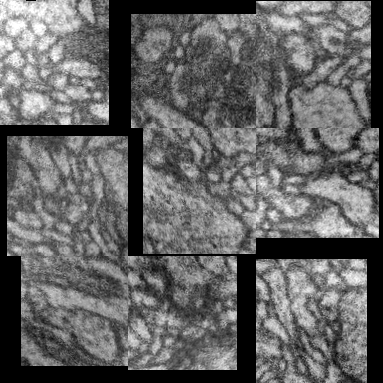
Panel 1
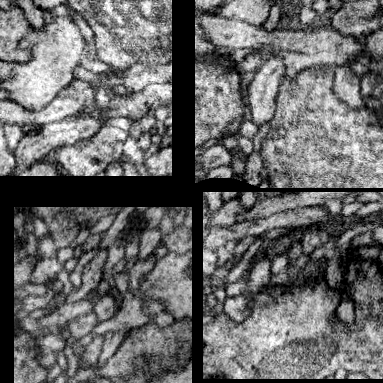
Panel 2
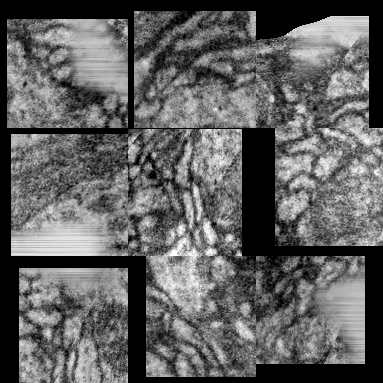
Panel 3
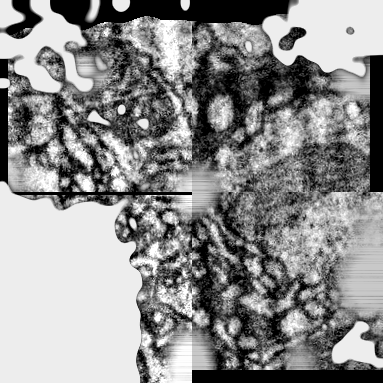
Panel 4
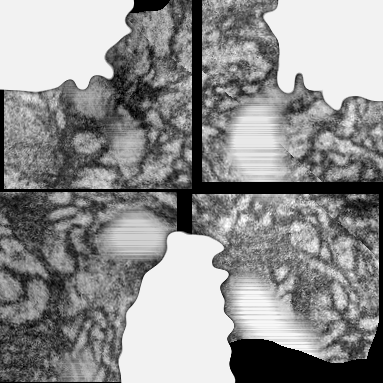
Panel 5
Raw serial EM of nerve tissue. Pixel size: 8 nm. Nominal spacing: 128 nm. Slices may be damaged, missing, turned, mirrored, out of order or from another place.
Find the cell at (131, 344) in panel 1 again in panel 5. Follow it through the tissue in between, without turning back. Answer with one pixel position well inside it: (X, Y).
(6, 285)

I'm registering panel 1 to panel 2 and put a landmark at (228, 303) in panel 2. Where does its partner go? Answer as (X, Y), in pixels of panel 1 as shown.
(193, 160)

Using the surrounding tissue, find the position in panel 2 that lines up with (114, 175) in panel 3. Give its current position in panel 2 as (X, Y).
(371, 363)

